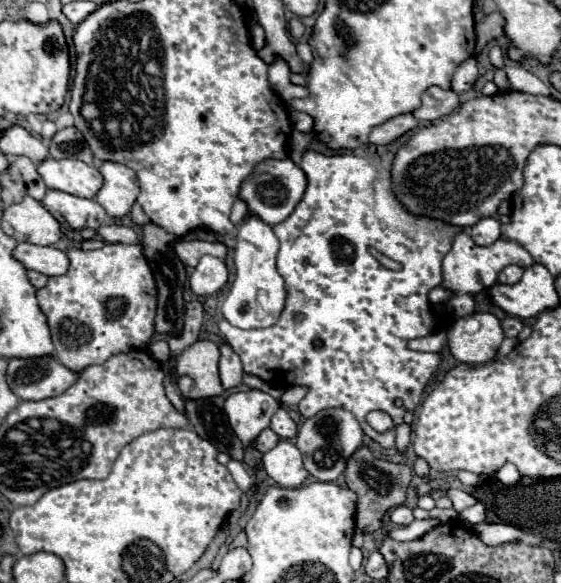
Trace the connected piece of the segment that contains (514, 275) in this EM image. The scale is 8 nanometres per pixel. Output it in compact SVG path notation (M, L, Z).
M507 266L507 268L501 270L497 282L499 284L517 284L521 280L521 276L523 276L523 268L521 266Z

